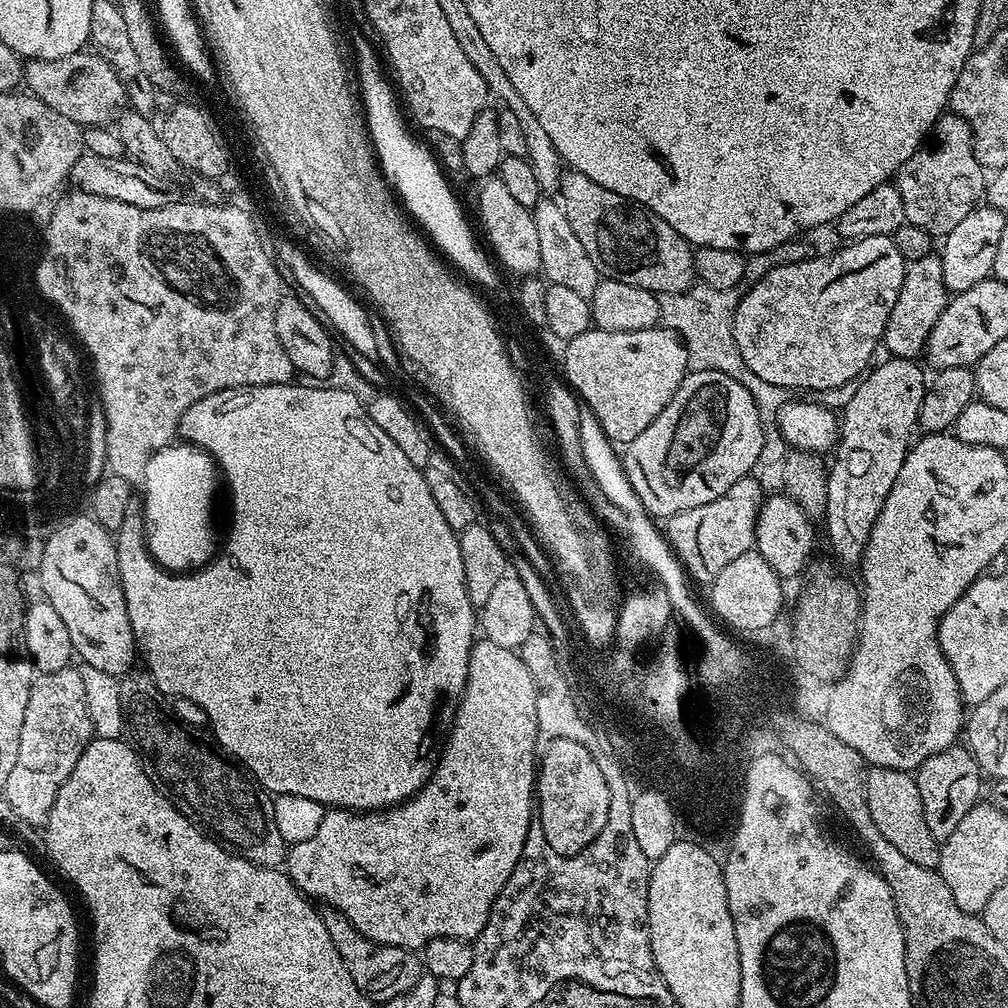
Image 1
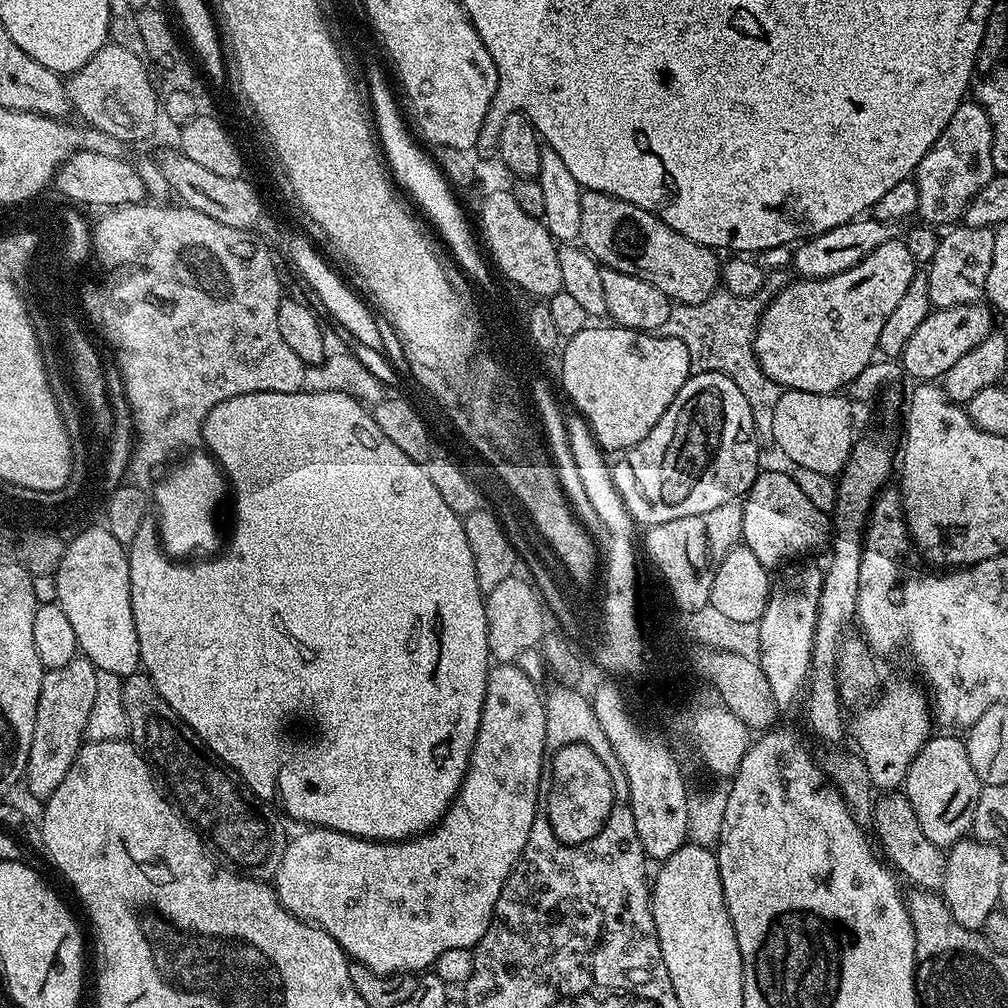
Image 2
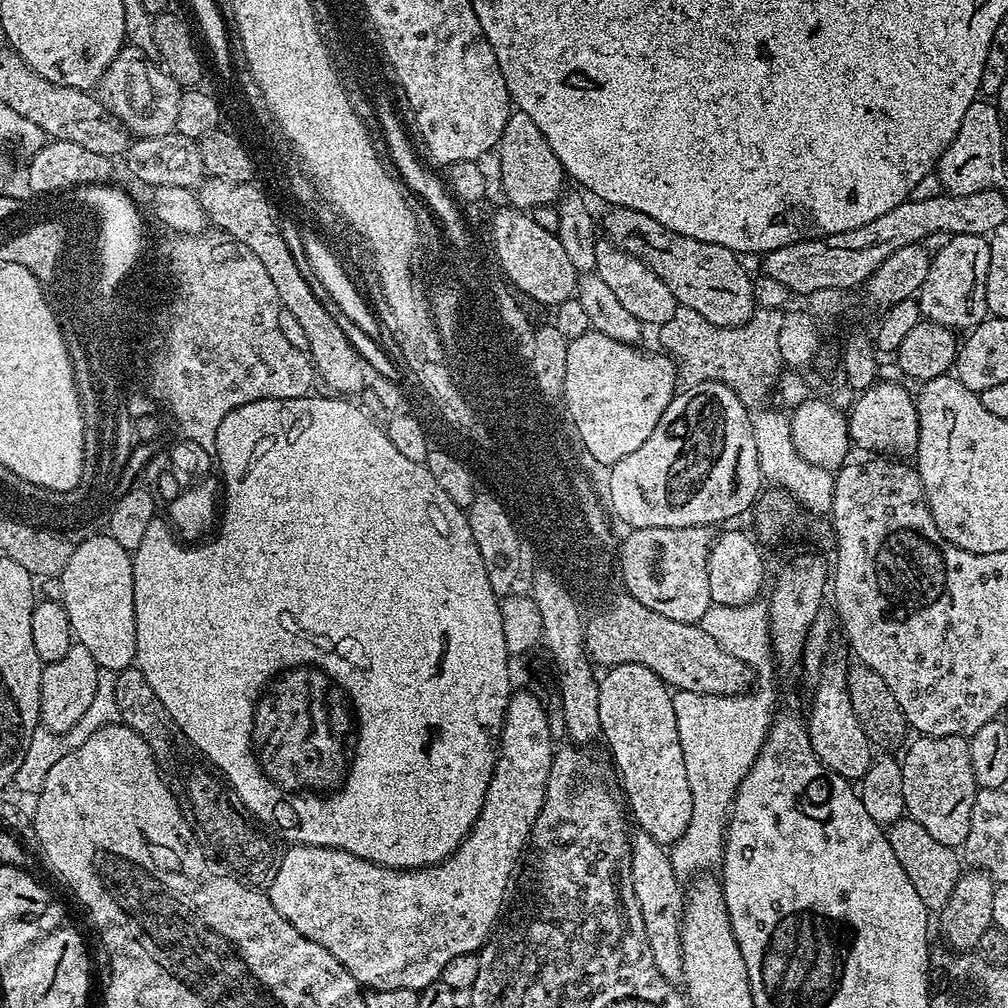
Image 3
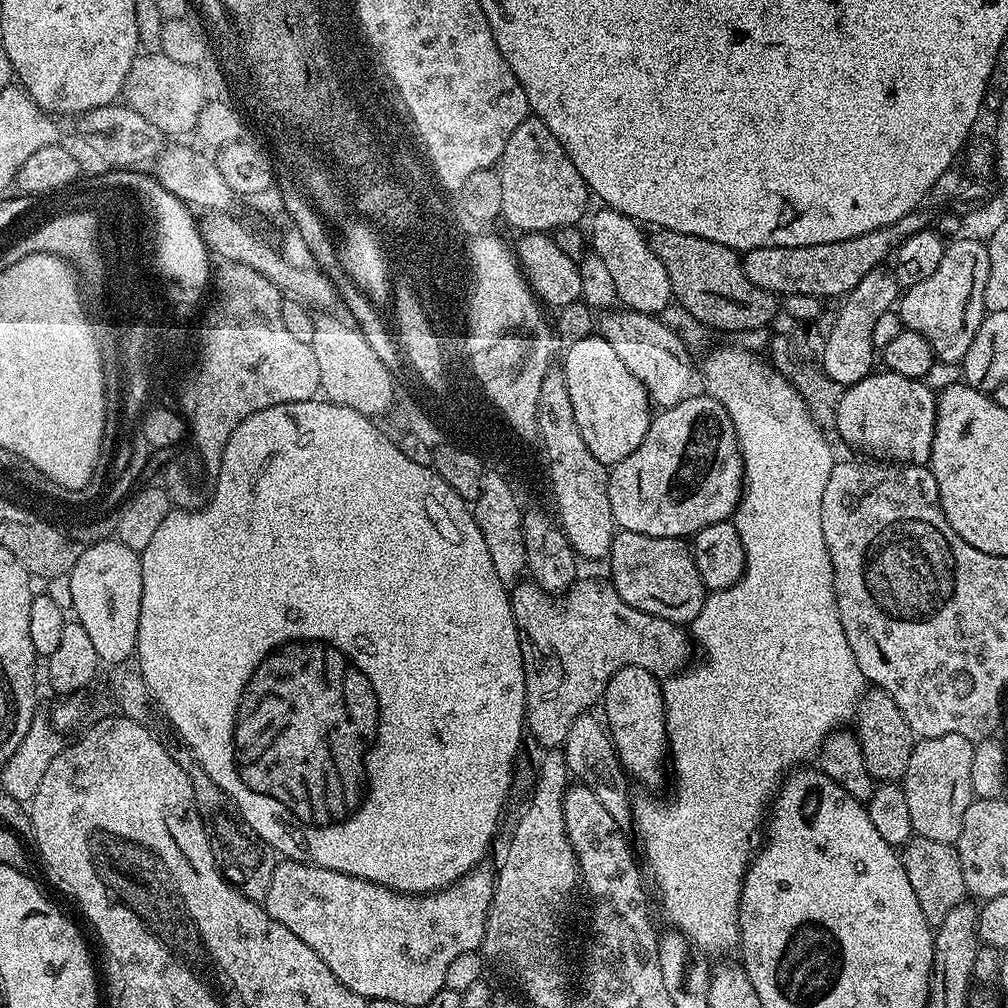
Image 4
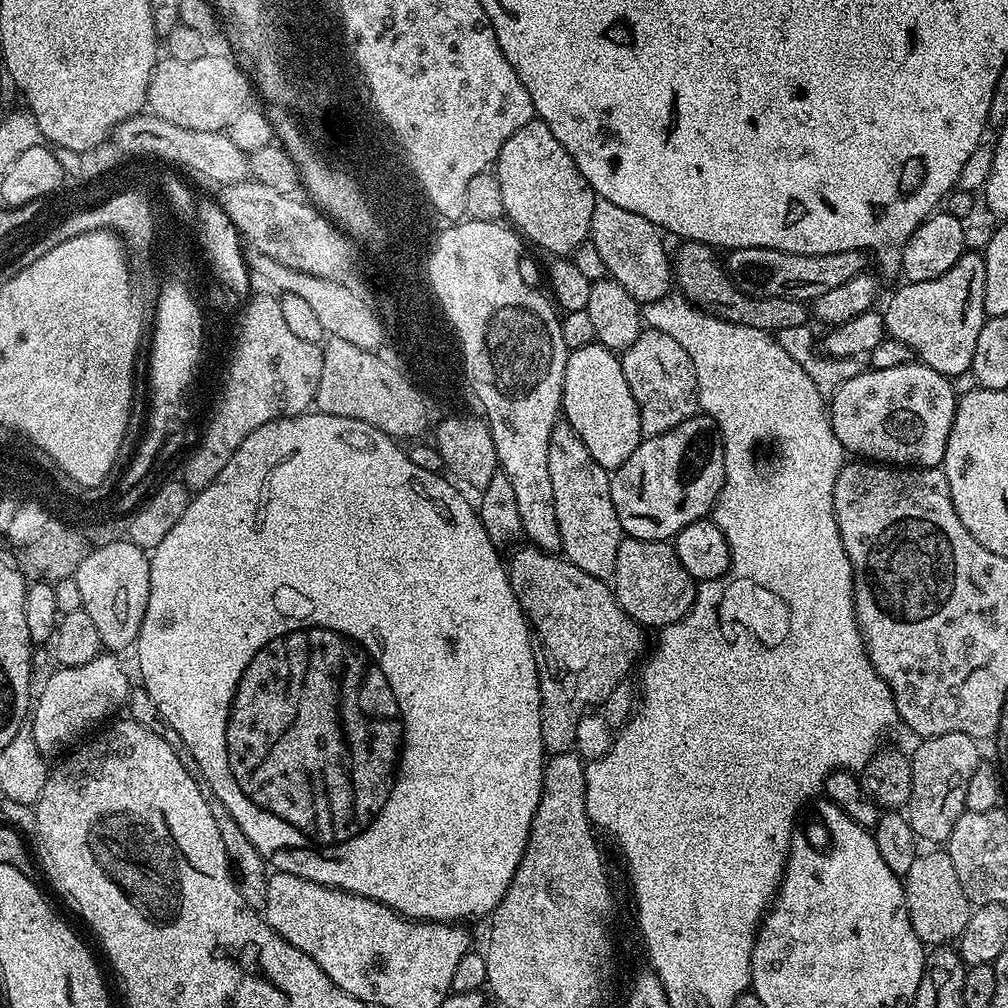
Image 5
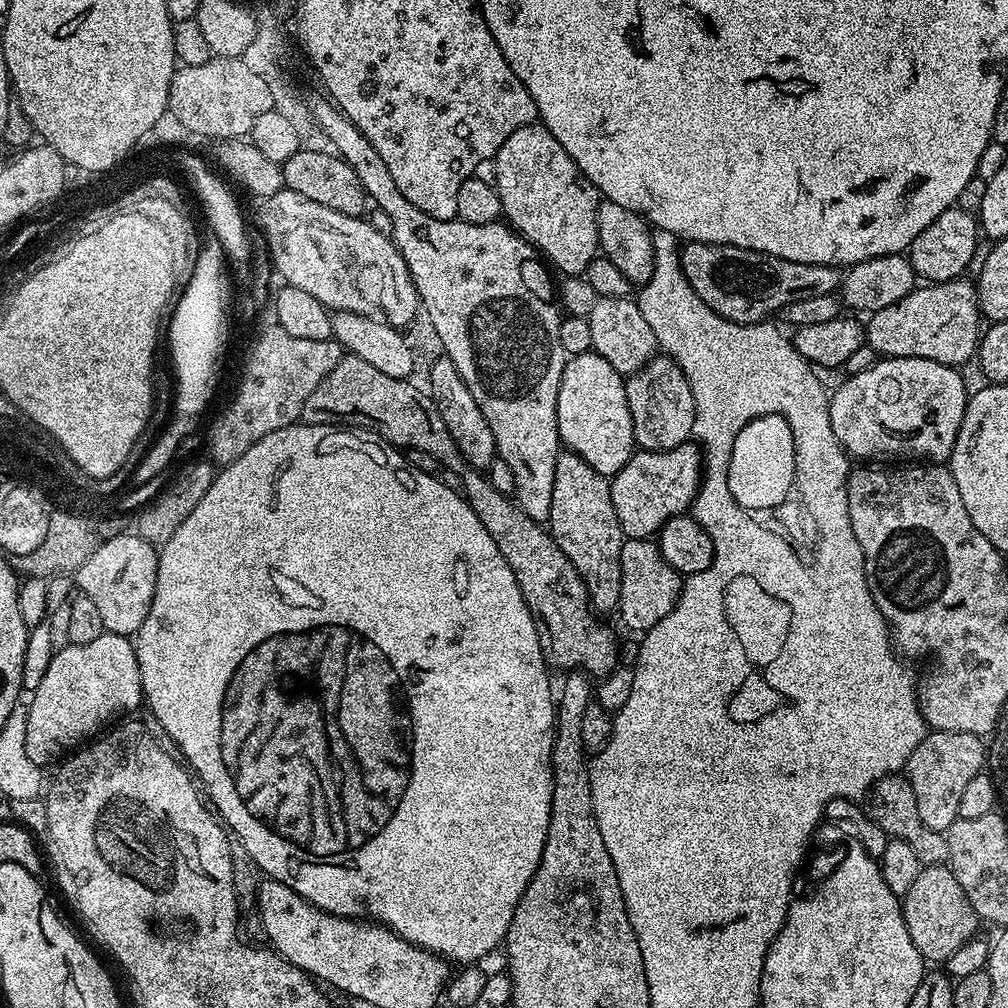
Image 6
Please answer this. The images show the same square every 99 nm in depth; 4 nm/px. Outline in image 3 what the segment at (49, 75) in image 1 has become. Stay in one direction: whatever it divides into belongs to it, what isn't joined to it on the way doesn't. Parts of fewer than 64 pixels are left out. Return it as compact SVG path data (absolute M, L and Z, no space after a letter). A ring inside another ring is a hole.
M125 46L110 62L98 85L98 99L110 114L122 121L133 137L161 136L176 131L181 87L155 59L145 56L141 48Z

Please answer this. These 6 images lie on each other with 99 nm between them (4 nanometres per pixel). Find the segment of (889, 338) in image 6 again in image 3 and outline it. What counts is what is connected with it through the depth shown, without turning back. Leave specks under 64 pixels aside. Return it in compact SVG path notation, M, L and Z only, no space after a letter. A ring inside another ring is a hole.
M953 236L947 245L938 250L928 261L926 282L922 282L918 293L921 317L933 320L953 330L971 330L979 326L989 315L986 306L986 274L990 270L990 246L982 236Z

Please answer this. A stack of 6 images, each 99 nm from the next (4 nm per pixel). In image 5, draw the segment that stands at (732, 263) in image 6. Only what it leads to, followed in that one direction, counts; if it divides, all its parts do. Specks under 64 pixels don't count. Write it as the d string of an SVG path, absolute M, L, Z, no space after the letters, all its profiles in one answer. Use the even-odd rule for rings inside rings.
M734 248L727 253L726 271L733 284L748 296L781 296L811 302L822 294L850 282L865 271L865 253L846 250L842 254L790 254L769 248Z

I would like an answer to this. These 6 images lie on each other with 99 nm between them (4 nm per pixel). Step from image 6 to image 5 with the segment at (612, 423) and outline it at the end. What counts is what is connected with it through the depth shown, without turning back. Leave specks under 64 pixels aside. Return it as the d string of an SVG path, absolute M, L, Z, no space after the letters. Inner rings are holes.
M593 342L569 351L565 366L564 398L562 416L569 426L582 438L582 446L590 450L590 458L598 466L615 470L634 454L642 439L640 411L630 386L626 386L626 374L622 374L620 356L611 348Z

